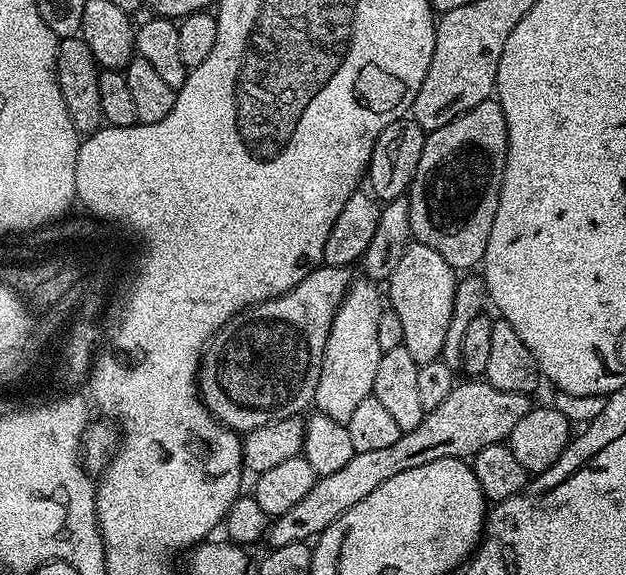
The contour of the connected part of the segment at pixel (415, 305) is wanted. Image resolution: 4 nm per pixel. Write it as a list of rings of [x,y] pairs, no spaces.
[[[412,243],[407,246],[405,255],[401,255],[393,275],[385,282],[385,297],[389,307],[397,319],[401,319],[402,345],[419,366],[442,358],[445,335],[449,332],[449,319],[453,319],[456,280],[456,270],[445,263],[445,259],[441,259],[433,247]]]

